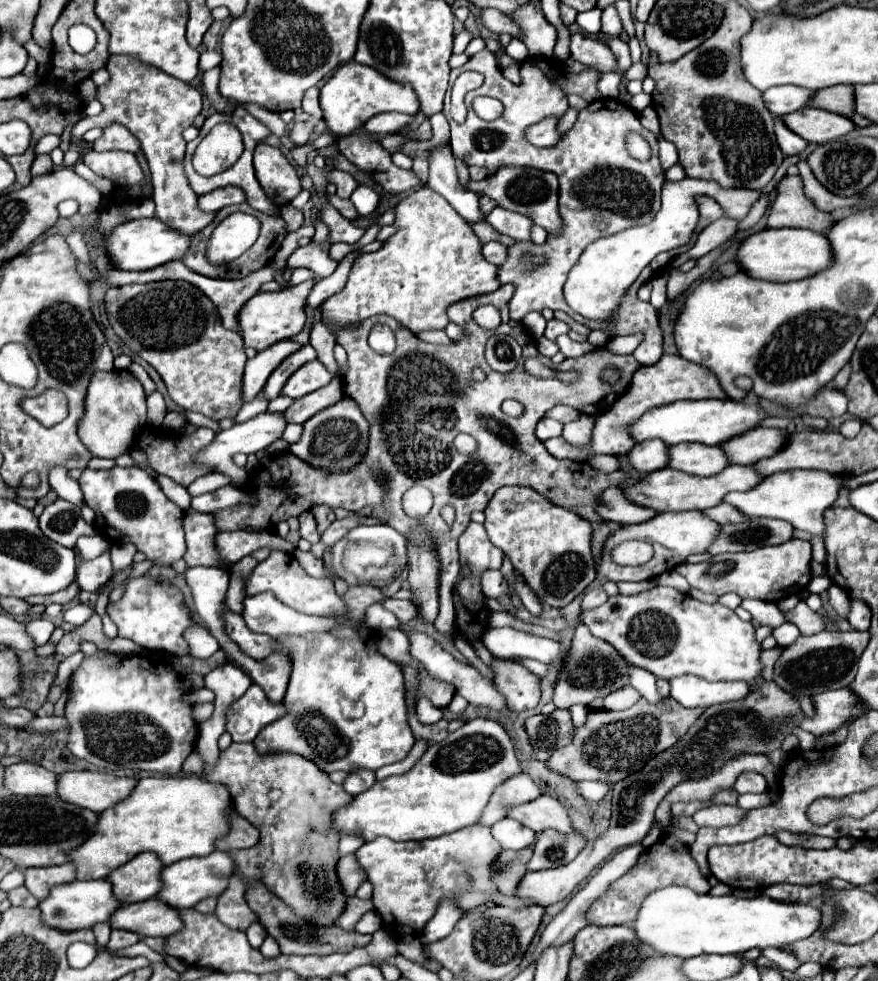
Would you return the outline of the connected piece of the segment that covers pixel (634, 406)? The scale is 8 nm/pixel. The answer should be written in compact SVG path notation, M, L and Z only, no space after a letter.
M663 355L655 365L649 367L639 367L633 375L631 387L629 391L619 397L611 409L607 409L605 413L597 415L595 419L595 429L593 429L593 439L591 439L591 447L573 447L569 443L565 443L561 437L559 439L549 439L543 445L547 447L547 451L551 455L555 455L557 459L573 459L573 461L585 461L587 453L607 453L607 455L625 455L635 441L629 437L627 427L639 419L645 411L665 405L665 403L673 403L673 401L681 401L681 399L729 399L727 393L721 389L719 381L715 379L715 375L711 371L707 371L701 365L689 363L685 359L681 359L679 355Z

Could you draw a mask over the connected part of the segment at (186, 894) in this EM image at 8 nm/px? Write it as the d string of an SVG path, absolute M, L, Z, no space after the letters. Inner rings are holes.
M213 851L205 857L193 857L193 859L183 859L183 861L177 861L173 865L167 865L163 867L161 871L161 881L163 881L163 887L161 887L161 893L157 893L155 899L159 901L165 901L169 907L173 909L181 909L181 907L195 907L201 899L205 897L211 897L211 895L221 895L227 887L227 881L229 877L233 875L235 871L235 863L233 859L223 853L223 851Z

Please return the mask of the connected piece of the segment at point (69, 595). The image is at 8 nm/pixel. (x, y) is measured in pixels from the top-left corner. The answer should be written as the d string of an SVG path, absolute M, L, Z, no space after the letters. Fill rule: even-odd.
M71 583L67 589L63 589L63 591L59 591L59 593L53 593L53 595L37 595L37 597L27 597L25 601L29 601L29 603L45 603L45 605L51 605L51 603L69 603L69 601L73 601L75 599L75 595L77 595L77 585L75 583Z

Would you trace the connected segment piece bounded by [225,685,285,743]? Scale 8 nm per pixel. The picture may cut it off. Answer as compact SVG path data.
M251 685L245 691L245 695L227 709L225 727L235 743L245 743L245 741L253 741L255 735L265 725L283 717L283 713L285 713L283 703L279 705L269 703L265 693L257 685Z

